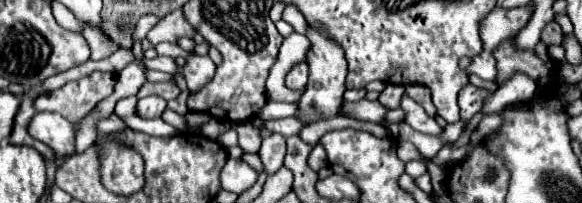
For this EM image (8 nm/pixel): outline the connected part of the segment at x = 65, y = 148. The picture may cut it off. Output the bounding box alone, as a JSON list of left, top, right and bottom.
[28,112,74,154]

